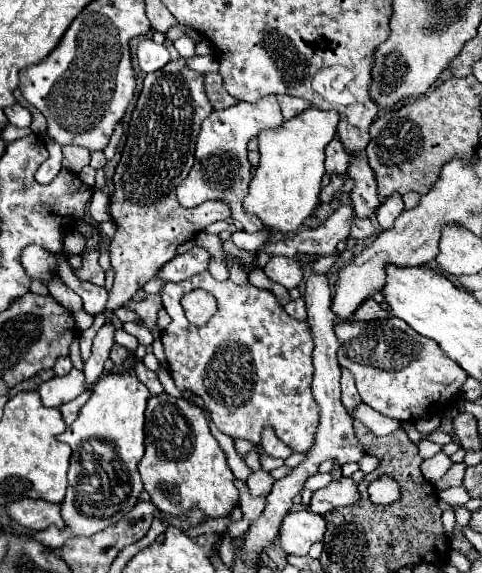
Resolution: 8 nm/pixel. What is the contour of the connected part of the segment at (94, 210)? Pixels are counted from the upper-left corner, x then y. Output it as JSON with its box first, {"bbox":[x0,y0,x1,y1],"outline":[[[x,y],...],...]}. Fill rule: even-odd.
{"bbox":[89,190,110,223],"outline":[[[94,190],[89,205],[89,213],[98,223],[108,220],[110,198],[107,194],[100,190]]]}

